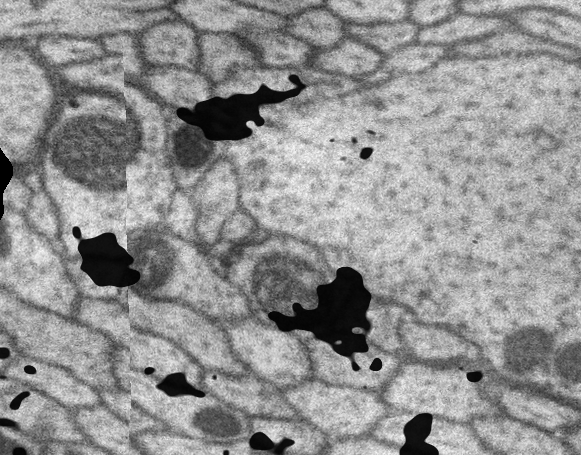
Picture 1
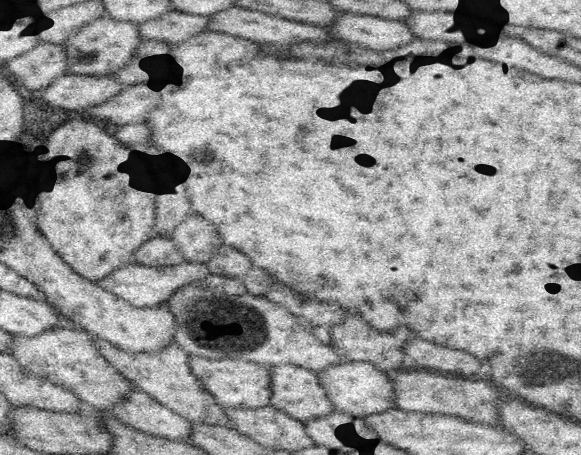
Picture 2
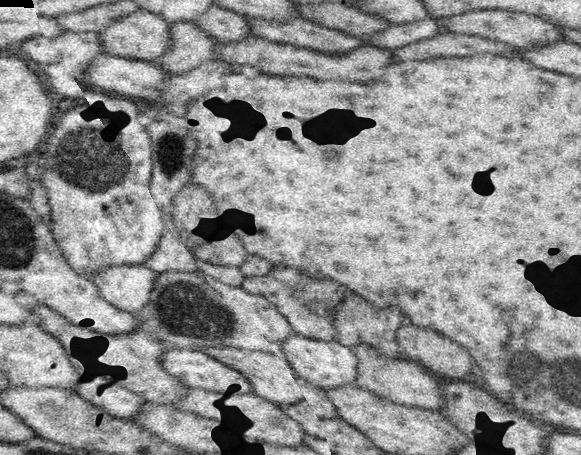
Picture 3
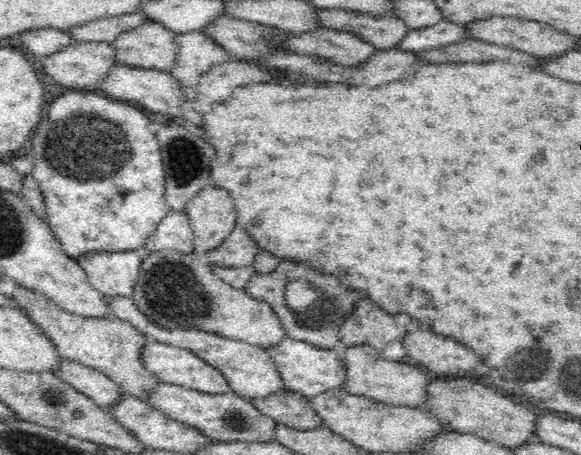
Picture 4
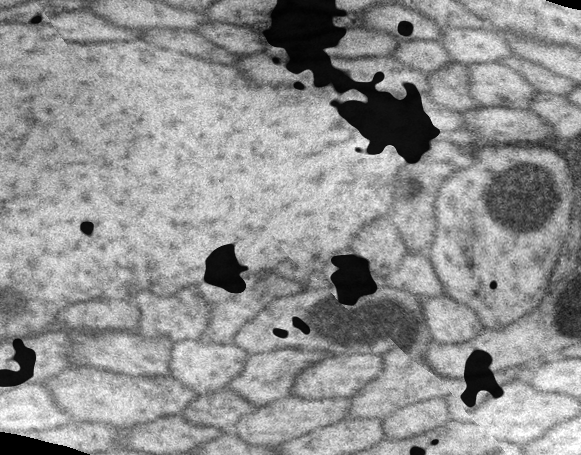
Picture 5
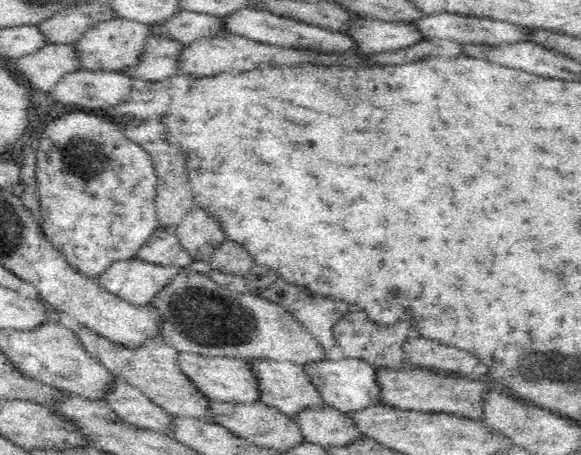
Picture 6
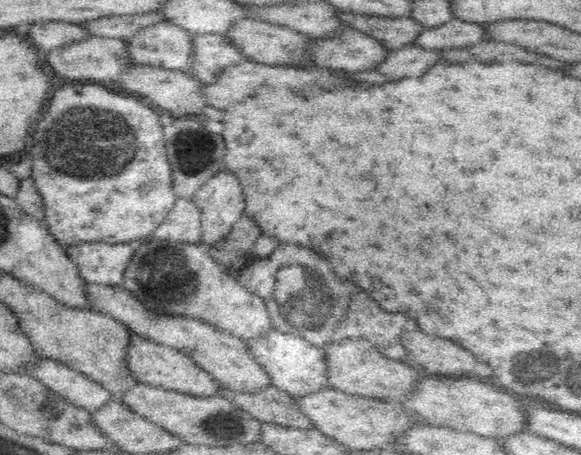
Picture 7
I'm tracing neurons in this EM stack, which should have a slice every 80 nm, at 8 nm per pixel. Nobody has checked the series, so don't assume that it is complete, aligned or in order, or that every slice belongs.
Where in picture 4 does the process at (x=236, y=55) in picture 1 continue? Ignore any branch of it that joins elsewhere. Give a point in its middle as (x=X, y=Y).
(x=195, y=53)

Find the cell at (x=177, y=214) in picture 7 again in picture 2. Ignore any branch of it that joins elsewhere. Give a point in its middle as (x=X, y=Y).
(x=158, y=251)

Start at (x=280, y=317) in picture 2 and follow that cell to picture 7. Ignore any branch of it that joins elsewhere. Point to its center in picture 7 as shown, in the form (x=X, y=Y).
(x=177, y=277)

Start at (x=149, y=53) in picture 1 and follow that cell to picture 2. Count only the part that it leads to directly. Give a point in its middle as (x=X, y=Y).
(x=100, y=47)

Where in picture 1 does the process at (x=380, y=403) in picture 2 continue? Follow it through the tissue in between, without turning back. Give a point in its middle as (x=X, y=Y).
(x=286, y=360)

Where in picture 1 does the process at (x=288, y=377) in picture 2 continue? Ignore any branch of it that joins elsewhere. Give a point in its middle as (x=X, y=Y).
(x=211, y=346)

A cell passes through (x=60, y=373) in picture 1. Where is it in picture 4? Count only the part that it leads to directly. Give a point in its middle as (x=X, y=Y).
(x=97, y=386)

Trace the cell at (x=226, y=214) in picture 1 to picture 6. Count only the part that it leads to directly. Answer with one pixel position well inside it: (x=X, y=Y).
(x=199, y=235)

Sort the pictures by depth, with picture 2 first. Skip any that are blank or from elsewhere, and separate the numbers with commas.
2, 6, 5, 3, 4, 7, 1

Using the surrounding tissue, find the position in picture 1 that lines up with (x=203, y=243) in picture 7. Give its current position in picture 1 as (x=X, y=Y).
(x=194, y=238)

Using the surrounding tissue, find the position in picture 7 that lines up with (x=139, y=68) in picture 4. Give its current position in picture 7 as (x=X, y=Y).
(x=142, y=65)

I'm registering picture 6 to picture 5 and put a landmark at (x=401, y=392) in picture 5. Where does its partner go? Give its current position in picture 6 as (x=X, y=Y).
(x=141, y=376)

